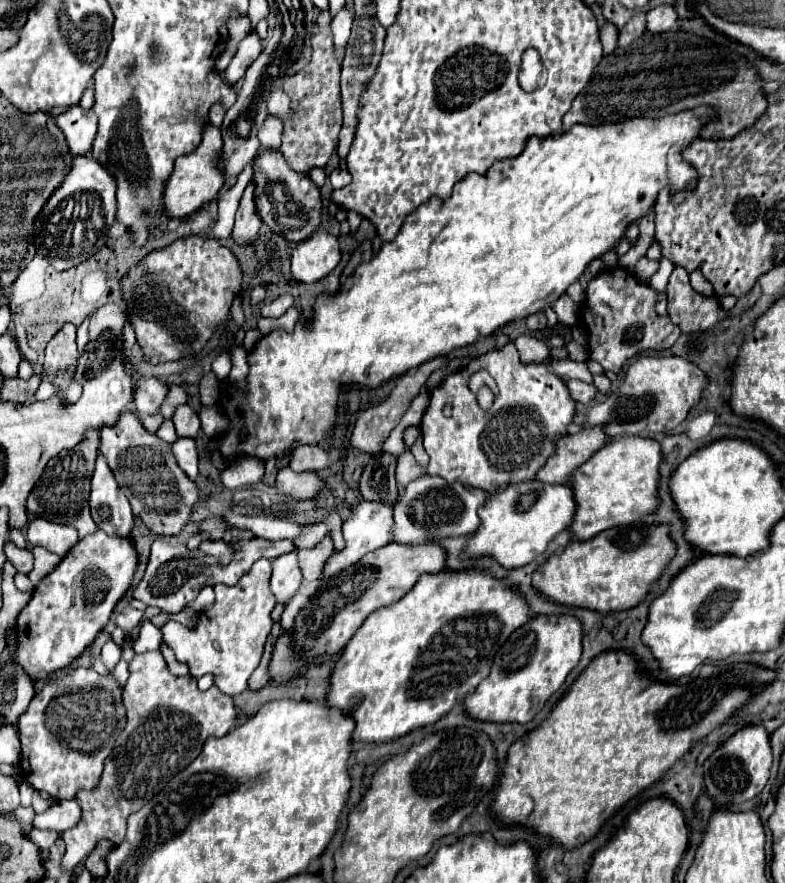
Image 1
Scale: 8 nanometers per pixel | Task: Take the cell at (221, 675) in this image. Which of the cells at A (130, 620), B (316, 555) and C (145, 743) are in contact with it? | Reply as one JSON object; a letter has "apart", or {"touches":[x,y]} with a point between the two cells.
{"A":"apart","B":"apart","C":{"touches":[223,691]}}

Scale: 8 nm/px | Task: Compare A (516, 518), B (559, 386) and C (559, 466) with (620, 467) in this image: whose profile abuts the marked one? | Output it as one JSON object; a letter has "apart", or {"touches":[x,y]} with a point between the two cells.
{"A":{"touches":[575,504]},"B":"apart","C":{"touches":[585,461]}}

